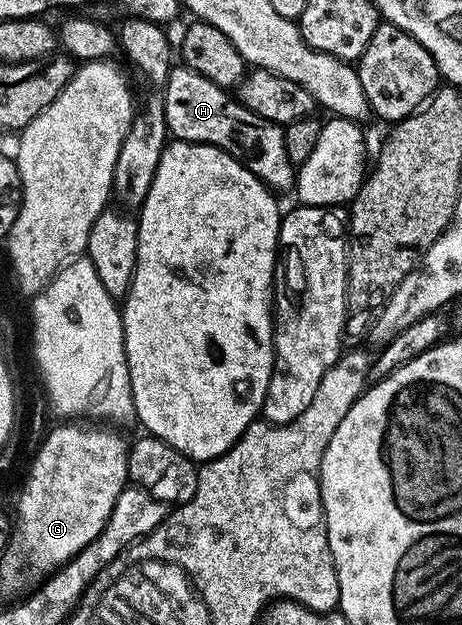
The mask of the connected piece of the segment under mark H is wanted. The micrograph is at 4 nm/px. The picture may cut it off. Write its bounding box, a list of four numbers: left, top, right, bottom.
[162,64,297,192]

